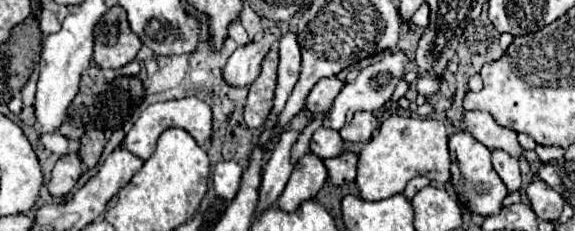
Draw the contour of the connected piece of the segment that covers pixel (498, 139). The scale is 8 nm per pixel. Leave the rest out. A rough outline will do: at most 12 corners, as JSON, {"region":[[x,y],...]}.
{"region":[[467,111],[467,131],[489,149],[515,159],[517,133],[497,125],[491,113]]}

